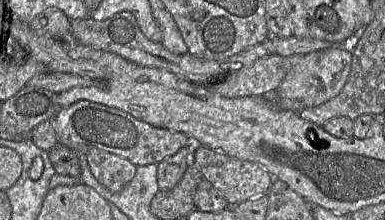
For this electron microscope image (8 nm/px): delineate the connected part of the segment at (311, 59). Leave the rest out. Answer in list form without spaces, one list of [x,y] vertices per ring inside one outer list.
[[[334,45],[307,54],[289,56],[290,69],[275,91],[278,98],[298,101],[302,108],[318,106],[337,96],[351,72],[352,54],[349,47]]]

